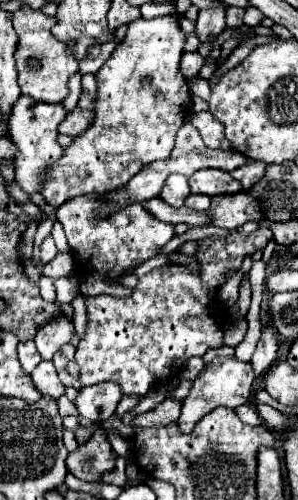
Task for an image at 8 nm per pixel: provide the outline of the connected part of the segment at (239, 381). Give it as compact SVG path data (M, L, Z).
M216 356L206 368L204 372L200 372L192 384L190 394L186 396L186 400L182 402L182 414L180 414L180 428L182 432L192 432L194 424L208 412L212 412L218 406L226 406L226 408L236 408L240 404L248 402L250 390L252 390L252 382L254 382L254 372L250 362L242 362L236 356L232 358L224 358L224 356Z

